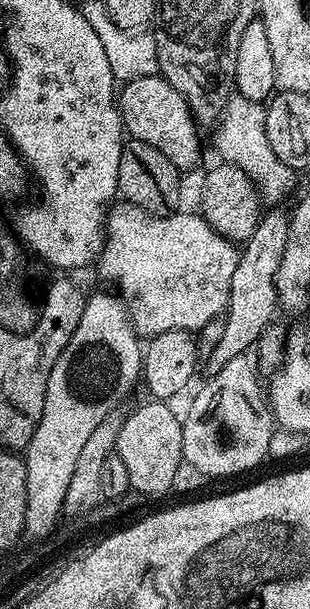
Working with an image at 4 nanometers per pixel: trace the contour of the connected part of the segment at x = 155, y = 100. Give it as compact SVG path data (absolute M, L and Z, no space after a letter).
M159 75L123 82L121 89L124 90L119 90L118 108L127 136L150 143L150 147L158 147L176 169L187 171L194 168L200 161L201 130L186 99L182 99L182 95L178 95L178 91L174 91L174 87Z

